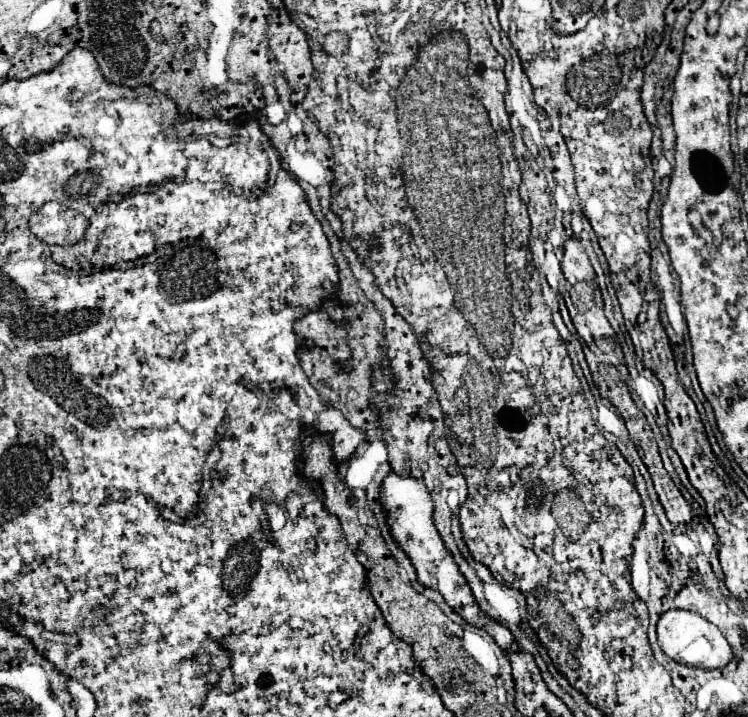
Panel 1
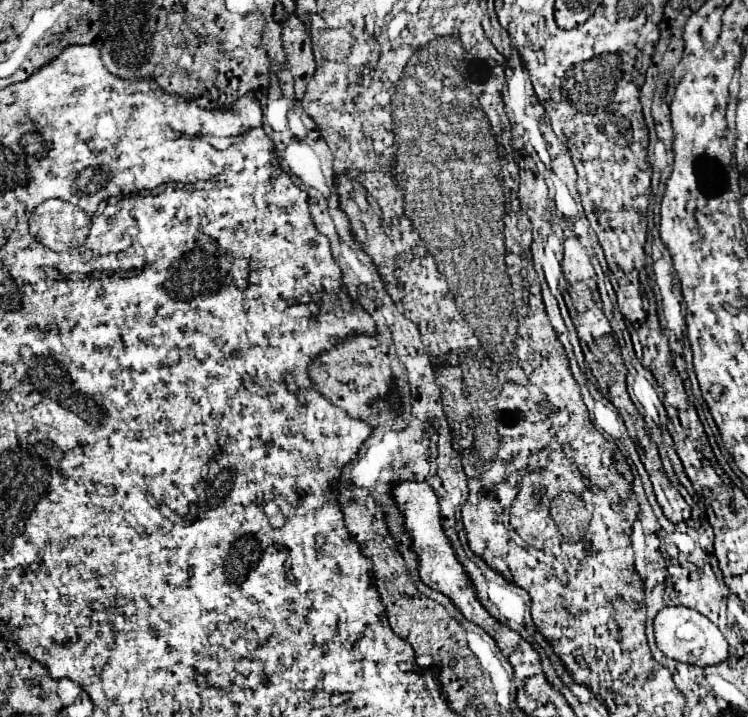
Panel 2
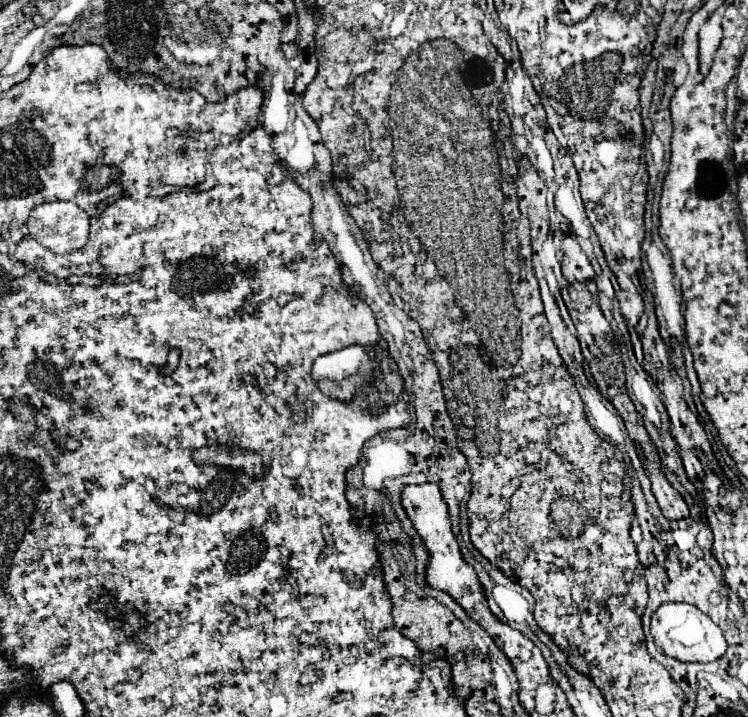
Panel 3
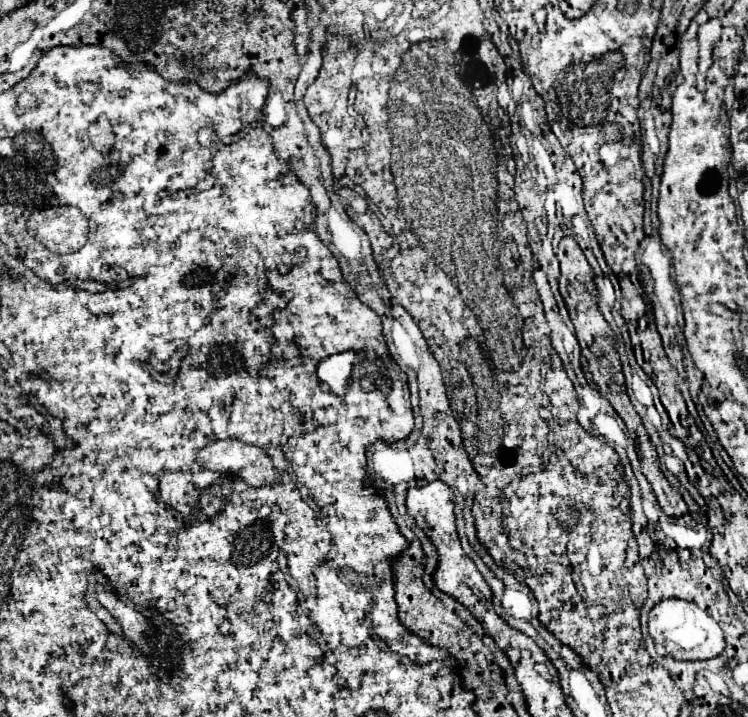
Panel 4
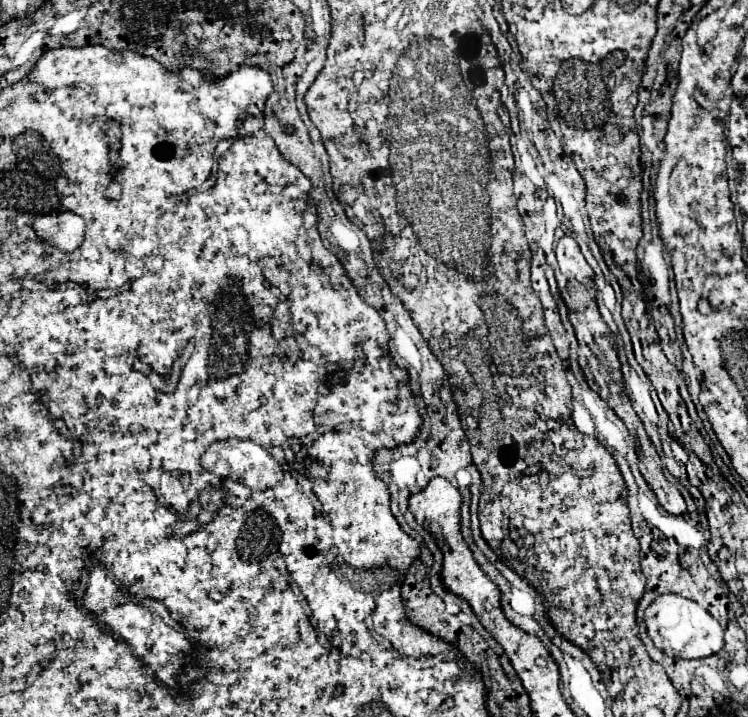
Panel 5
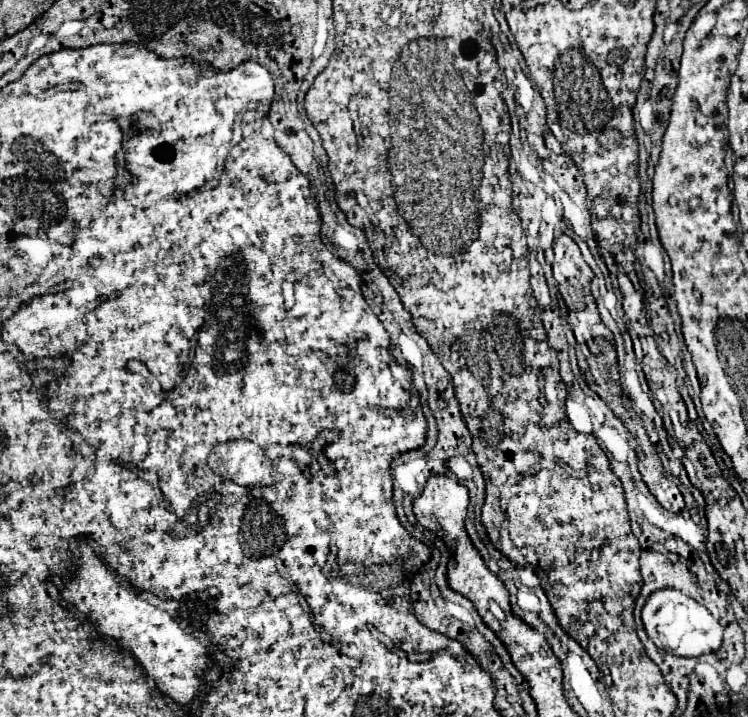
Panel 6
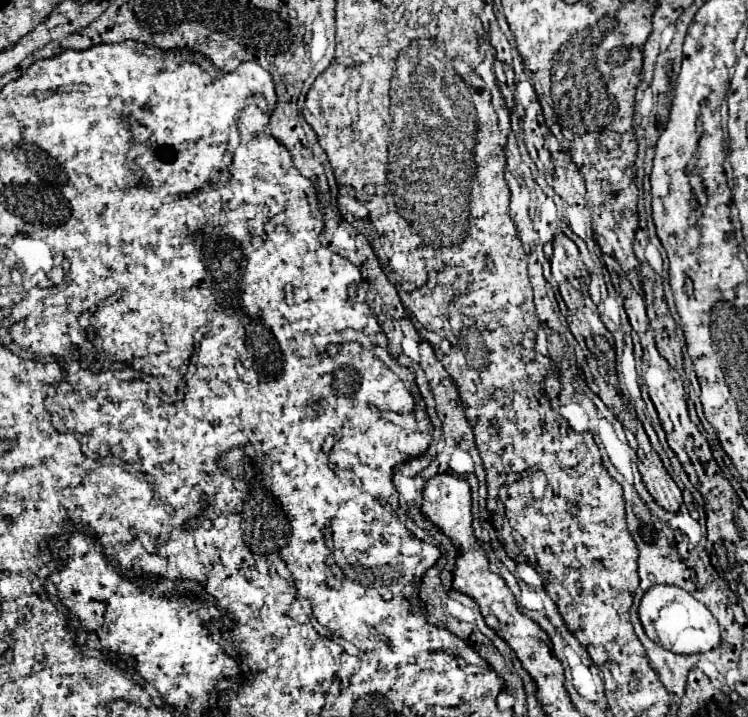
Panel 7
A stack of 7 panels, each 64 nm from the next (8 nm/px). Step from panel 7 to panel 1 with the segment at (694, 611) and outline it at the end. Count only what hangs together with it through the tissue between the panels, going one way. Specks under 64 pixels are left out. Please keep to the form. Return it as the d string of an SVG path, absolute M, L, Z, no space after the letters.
M670 610L660 616L658 644L668 658L672 658L684 666L714 670L714 668L726 666L732 660L732 646L722 636L722 632L714 624L704 620L700 614L688 612L688 610Z

